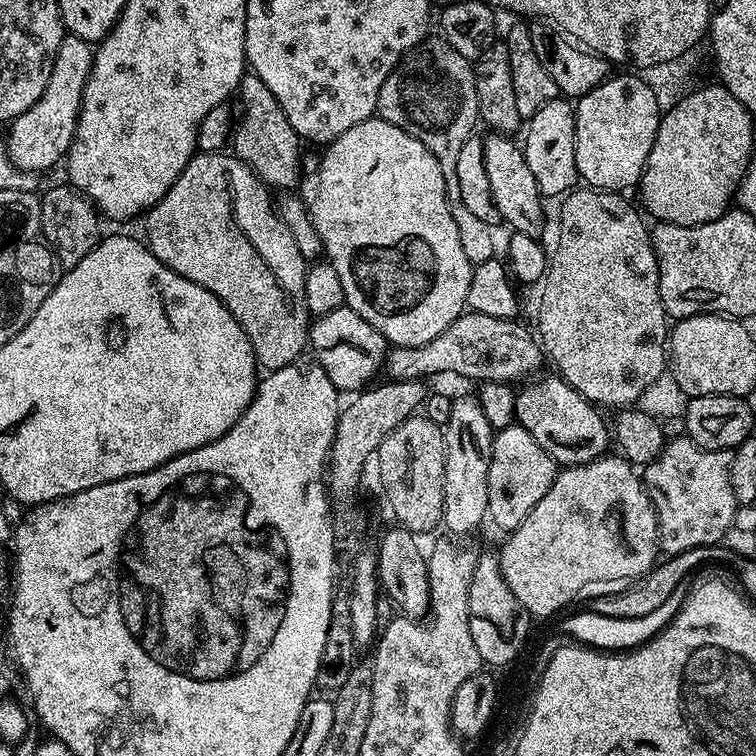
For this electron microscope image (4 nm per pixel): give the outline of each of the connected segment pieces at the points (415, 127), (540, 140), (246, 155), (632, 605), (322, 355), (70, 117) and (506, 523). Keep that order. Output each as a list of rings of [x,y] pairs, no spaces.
[[[442,38],[425,39],[419,48],[408,53],[401,60],[400,65],[386,78],[382,84],[382,90],[378,94],[376,110],[379,119],[390,122],[406,134],[418,138],[434,158],[438,158],[438,166],[442,166],[442,178],[446,178],[446,194],[448,195],[448,205],[450,214],[454,218],[454,226],[458,226],[458,239],[462,241],[462,250],[466,253],[466,258],[473,266],[493,259],[496,252],[496,236],[493,225],[480,221],[475,214],[470,214],[466,206],[462,206],[462,193],[458,190],[458,154],[462,150],[462,142],[466,142],[474,134],[472,128],[478,124],[480,111],[478,110],[478,90],[476,89],[476,70],[473,61],[462,58],[454,46],[450,46]]]
[[[557,98],[546,102],[538,114],[534,114],[526,124],[522,147],[526,166],[538,182],[541,197],[563,197],[577,187],[576,159],[574,158],[574,138],[576,137],[576,109],[567,99]]]
[[[246,74],[242,77],[238,89],[239,96],[240,112],[238,108],[238,119],[235,121],[234,131],[230,137],[231,151],[242,163],[248,165],[265,185],[273,189],[280,188],[279,190],[295,189],[295,184],[300,180],[300,172],[302,173],[302,151],[300,152],[302,141],[300,135],[294,130],[294,126],[290,126],[290,118],[286,118],[282,106],[278,106],[278,98],[274,98],[274,94],[266,90],[266,82],[262,82],[262,78],[254,74]]]
[[[719,544],[712,545],[710,547],[694,547],[688,548],[684,552],[675,553],[670,557],[667,557],[666,561],[659,561],[656,565],[653,565],[651,571],[645,576],[641,576],[639,580],[633,581],[627,588],[628,590],[622,590],[620,592],[612,592],[614,590],[608,590],[606,594],[598,594],[587,600],[584,604],[585,611],[598,614],[600,616],[606,616],[606,618],[616,619],[634,619],[651,614],[657,610],[670,594],[676,590],[678,585],[685,581],[689,576],[688,574],[706,563],[718,562],[720,566],[728,566],[730,553],[734,551],[733,547]]]
[[[337,306],[330,314],[315,317],[310,324],[310,344],[311,340],[311,355],[326,370],[326,378],[344,394],[355,394],[377,379],[376,372],[378,376],[383,369],[384,355],[390,347],[378,329],[347,306]]]
[[[71,34],[65,35],[58,46],[58,54],[54,58],[54,70],[50,70],[50,82],[46,82],[46,90],[30,110],[11,121],[6,137],[8,153],[23,172],[43,174],[47,168],[63,161],[68,154],[68,147],[76,133],[76,123],[80,117],[82,94],[86,90],[86,82],[90,78],[94,48],[91,43]]]
[[[513,422],[505,428],[499,429],[492,437],[490,474],[488,475],[487,519],[489,521],[493,520],[501,528],[501,533],[504,534],[514,531],[518,526],[522,526],[522,522],[526,522],[530,510],[534,510],[534,506],[538,506],[538,502],[542,502],[546,490],[550,490],[557,471],[556,460],[550,458],[550,454],[546,454],[546,450],[542,450],[542,446],[538,446],[538,442],[534,442],[534,438],[521,424]]]

